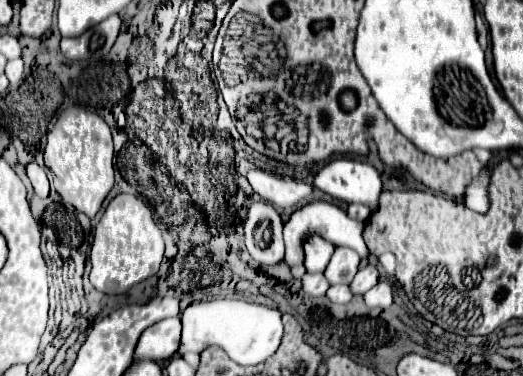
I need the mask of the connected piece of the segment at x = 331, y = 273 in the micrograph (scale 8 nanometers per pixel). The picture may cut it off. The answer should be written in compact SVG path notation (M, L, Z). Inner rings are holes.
M339 246L335 248L333 258L325 268L325 278L329 280L329 284L349 284L357 274L359 262L361 258L357 256L357 252L353 252L351 248Z

